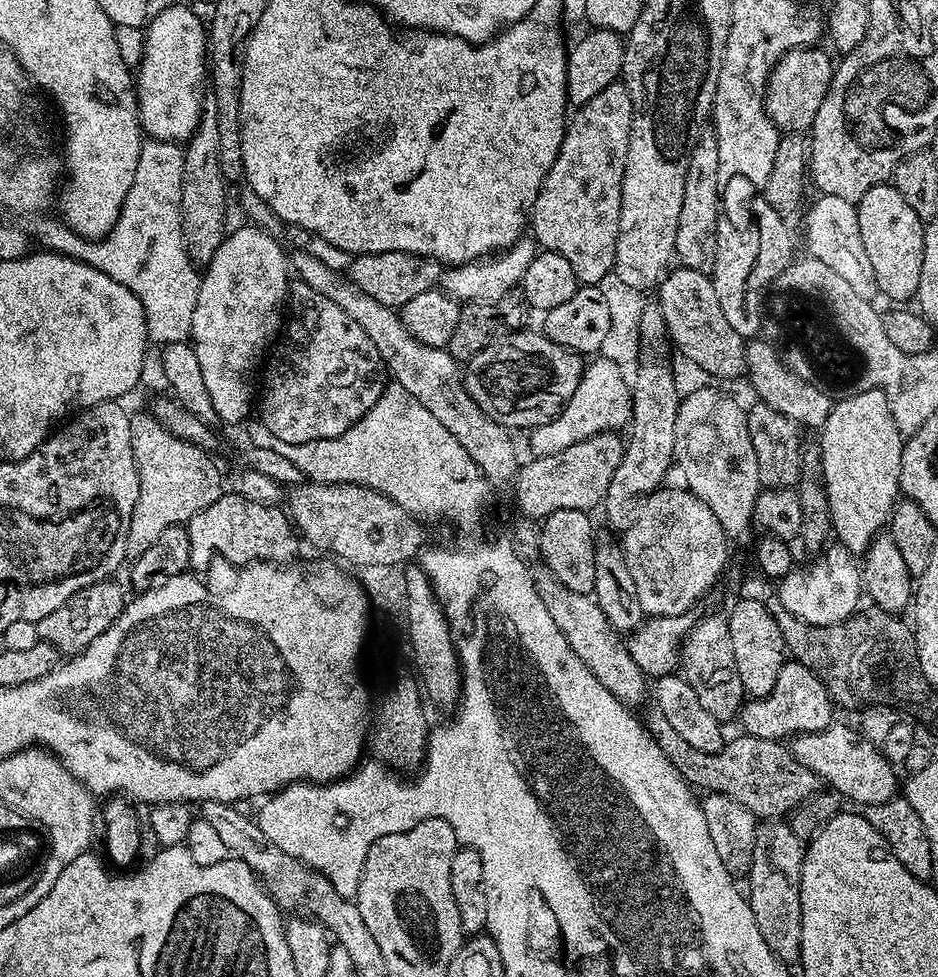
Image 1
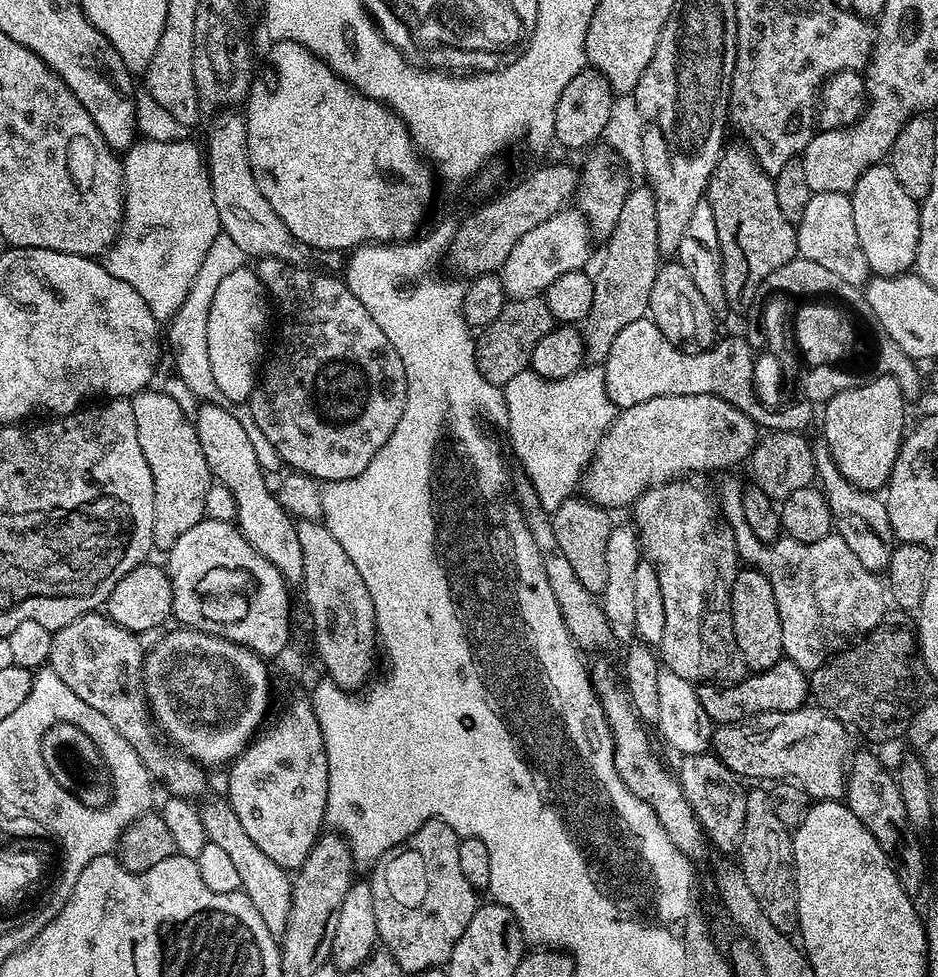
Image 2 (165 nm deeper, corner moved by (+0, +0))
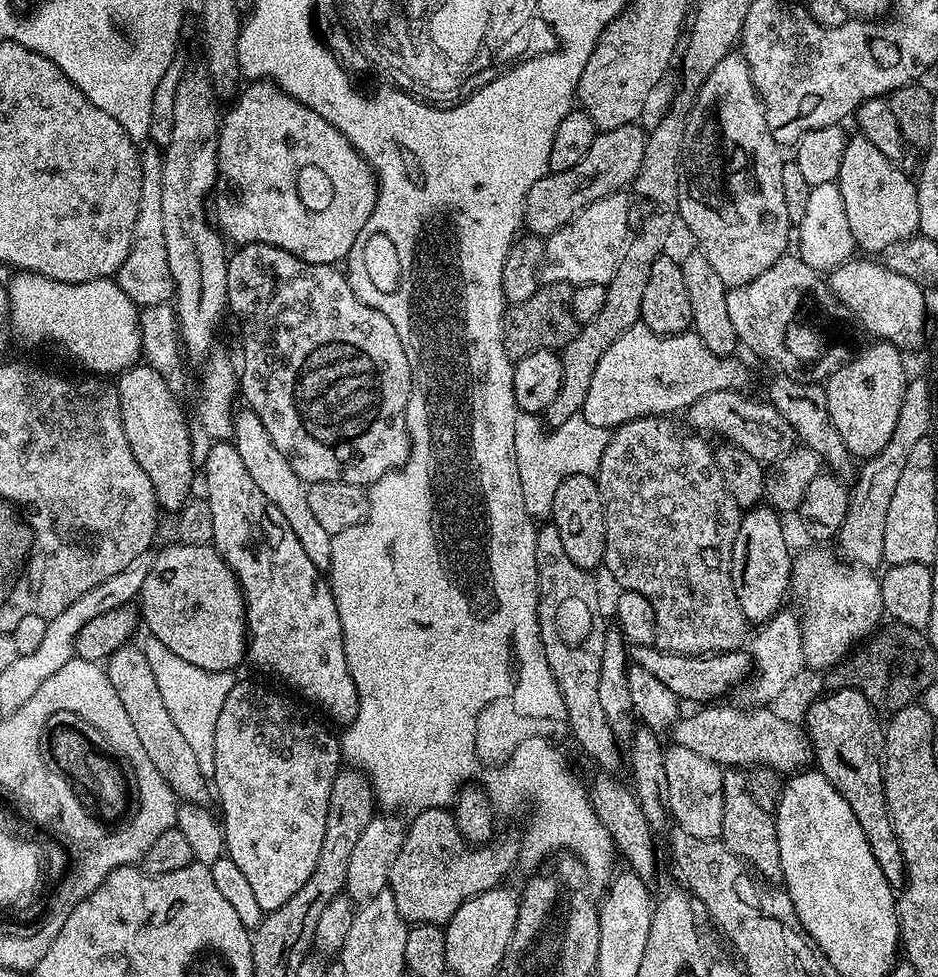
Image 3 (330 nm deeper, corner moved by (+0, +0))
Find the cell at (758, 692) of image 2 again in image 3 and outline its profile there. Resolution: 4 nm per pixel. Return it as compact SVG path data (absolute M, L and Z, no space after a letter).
M638 644L631 649L632 664L642 666L642 670L650 670L654 678L661 680L666 687L682 702L716 702L719 696L724 696L735 684L749 679L754 665L747 651L717 652L715 656L687 656L686 654L670 654L661 652L651 644Z

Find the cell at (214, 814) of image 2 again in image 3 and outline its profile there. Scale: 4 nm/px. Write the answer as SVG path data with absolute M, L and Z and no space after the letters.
M132 642L123 644L113 656L108 657L106 671L110 686L114 686L126 714L130 714L130 723L138 733L138 742L142 742L142 747L147 751L150 762L154 762L158 774L166 778L166 782L181 801L207 805L208 796L210 800L209 777L202 770L202 766L198 766L198 756L194 754L190 742L186 742L182 730L174 722L172 712L166 710L166 702L162 698L162 690L158 690L156 669L149 653L147 656L142 649L135 648L134 645Z

